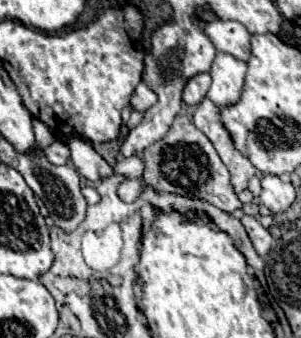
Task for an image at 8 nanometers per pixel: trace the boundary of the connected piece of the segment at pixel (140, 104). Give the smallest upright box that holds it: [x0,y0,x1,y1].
[130,81,157,112]

